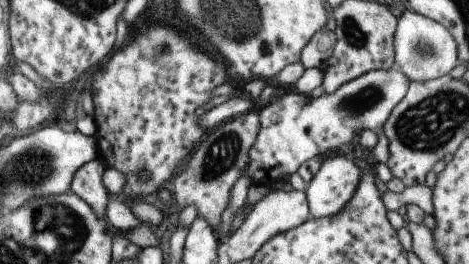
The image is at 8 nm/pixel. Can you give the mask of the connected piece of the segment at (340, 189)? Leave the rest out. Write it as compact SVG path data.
M343 152L326 155L304 188L311 217L335 217L355 193L359 179L361 169L348 155Z

